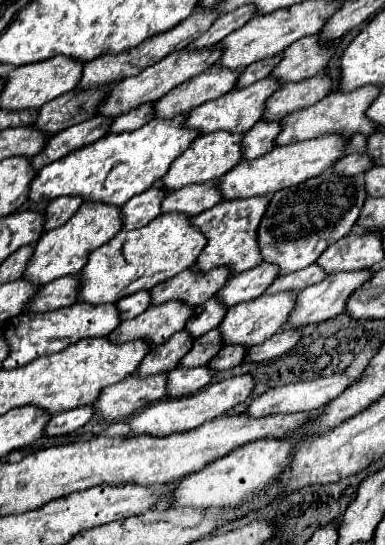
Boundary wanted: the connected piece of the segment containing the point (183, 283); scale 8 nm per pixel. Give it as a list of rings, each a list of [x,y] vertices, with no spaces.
[[[196,267],[186,269],[176,277],[156,285],[150,291],[152,305],[160,305],[166,301],[182,301],[192,307],[202,305],[210,297],[214,297],[216,291],[220,291],[220,287],[230,275],[232,273],[228,271],[228,267],[214,267],[212,271],[206,271],[206,273],[198,271]]]

